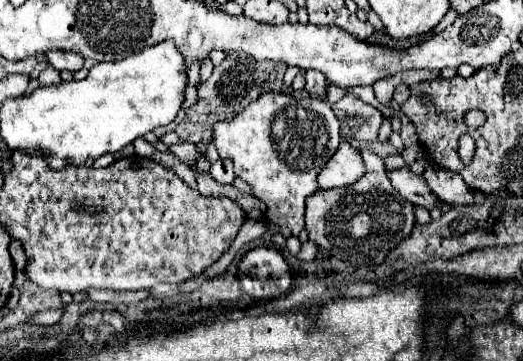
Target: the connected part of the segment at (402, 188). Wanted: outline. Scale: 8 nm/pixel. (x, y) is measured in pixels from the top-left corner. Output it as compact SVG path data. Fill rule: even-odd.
M407 167L399 169L399 171L391 171L389 179L391 179L393 187L401 193L401 197L407 199L413 205L421 205L427 211L431 211L433 207L441 207L443 205L443 201L429 189L425 179L421 175L415 175Z

